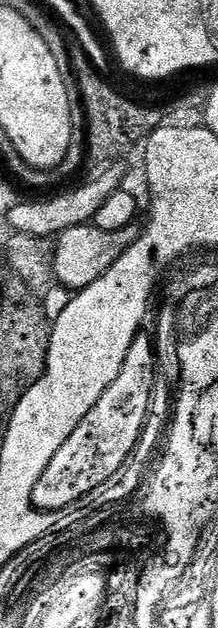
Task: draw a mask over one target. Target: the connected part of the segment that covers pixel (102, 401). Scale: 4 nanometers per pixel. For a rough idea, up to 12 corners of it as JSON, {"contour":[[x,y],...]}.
{"contour":[[141,329],[110,389],[34,480],[58,519],[119,467],[154,407],[158,356]]}

